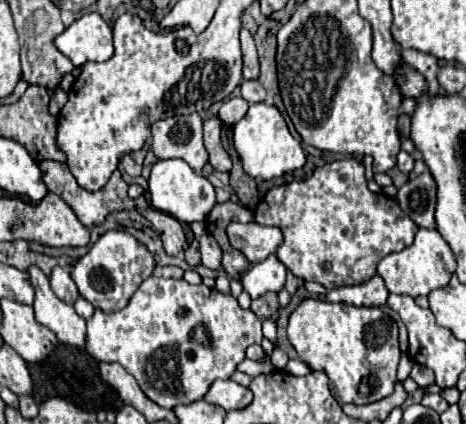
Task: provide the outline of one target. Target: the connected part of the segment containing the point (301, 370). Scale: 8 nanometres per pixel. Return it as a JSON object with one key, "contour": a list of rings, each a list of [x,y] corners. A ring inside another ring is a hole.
{"contour":[[[297,358],[289,360],[284,368],[284,371],[295,376],[305,376],[310,373],[311,369],[299,358]]]}

